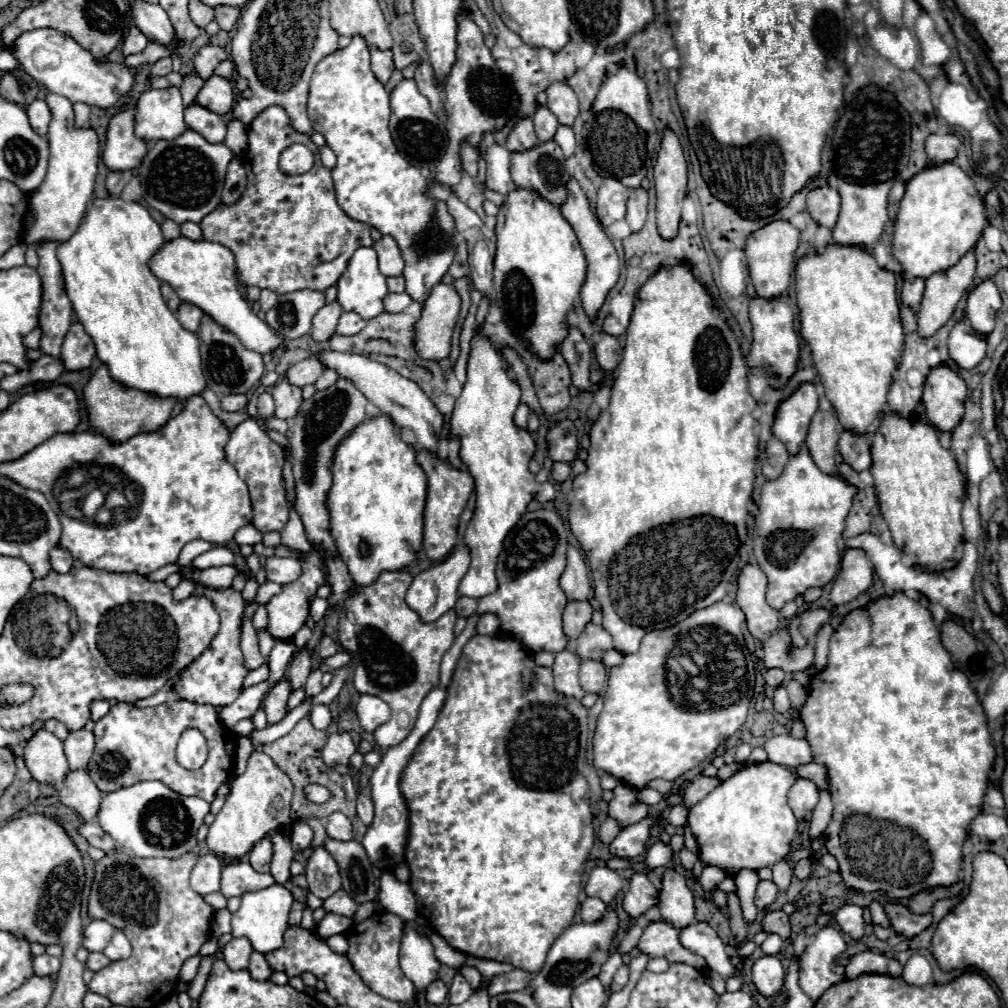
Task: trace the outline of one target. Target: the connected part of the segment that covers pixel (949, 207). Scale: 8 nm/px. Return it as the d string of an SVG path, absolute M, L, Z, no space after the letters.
M946 161L944 165L928 165L920 173L912 177L912 181L906 183L906 193L900 201L898 217L894 223L894 235L892 235L892 253L900 261L904 269L904 277L930 277L936 271L944 271L952 267L968 249L972 249L982 235L986 223L986 211L982 197L978 195L974 181L968 177L968 173L958 167L952 161Z

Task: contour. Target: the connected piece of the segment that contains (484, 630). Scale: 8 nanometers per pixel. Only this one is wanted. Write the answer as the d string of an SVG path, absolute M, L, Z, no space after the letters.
M484 613L478 617L478 623L476 623L476 631L480 635L490 635L490 633L496 633L500 629L500 621L496 615L492 613Z

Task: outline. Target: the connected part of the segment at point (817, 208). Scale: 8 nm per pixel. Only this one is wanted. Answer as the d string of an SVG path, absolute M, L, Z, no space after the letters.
M822 185L822 187L814 187L808 193L808 213L812 215L812 219L820 225L826 225L828 229L832 229L836 225L838 219L838 211L840 211L840 195L836 189L832 189L830 185Z

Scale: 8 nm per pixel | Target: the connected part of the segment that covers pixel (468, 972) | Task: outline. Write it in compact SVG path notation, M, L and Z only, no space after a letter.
M464 965L464 967L460 969L460 973L466 977L466 981L472 985L472 989L476 989L476 987L480 985L480 981L482 981L482 977L480 977L478 969L472 969L470 965Z

